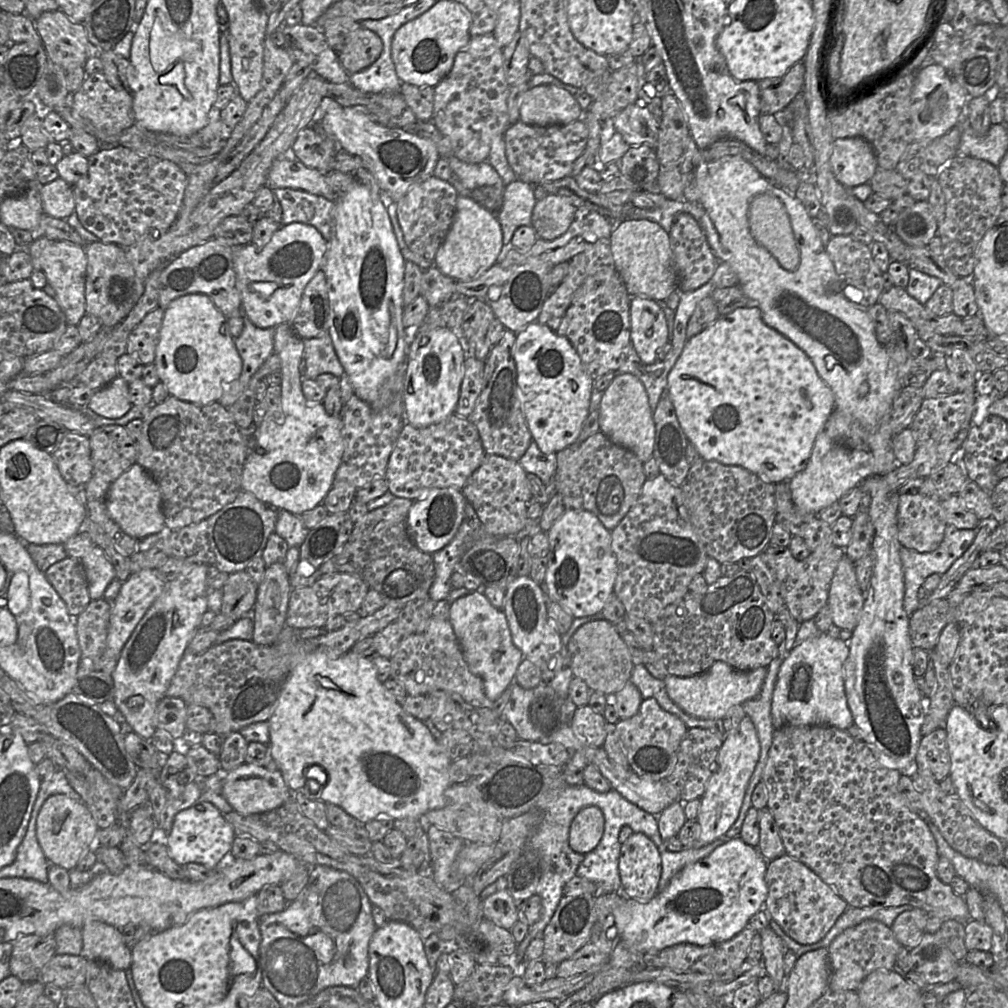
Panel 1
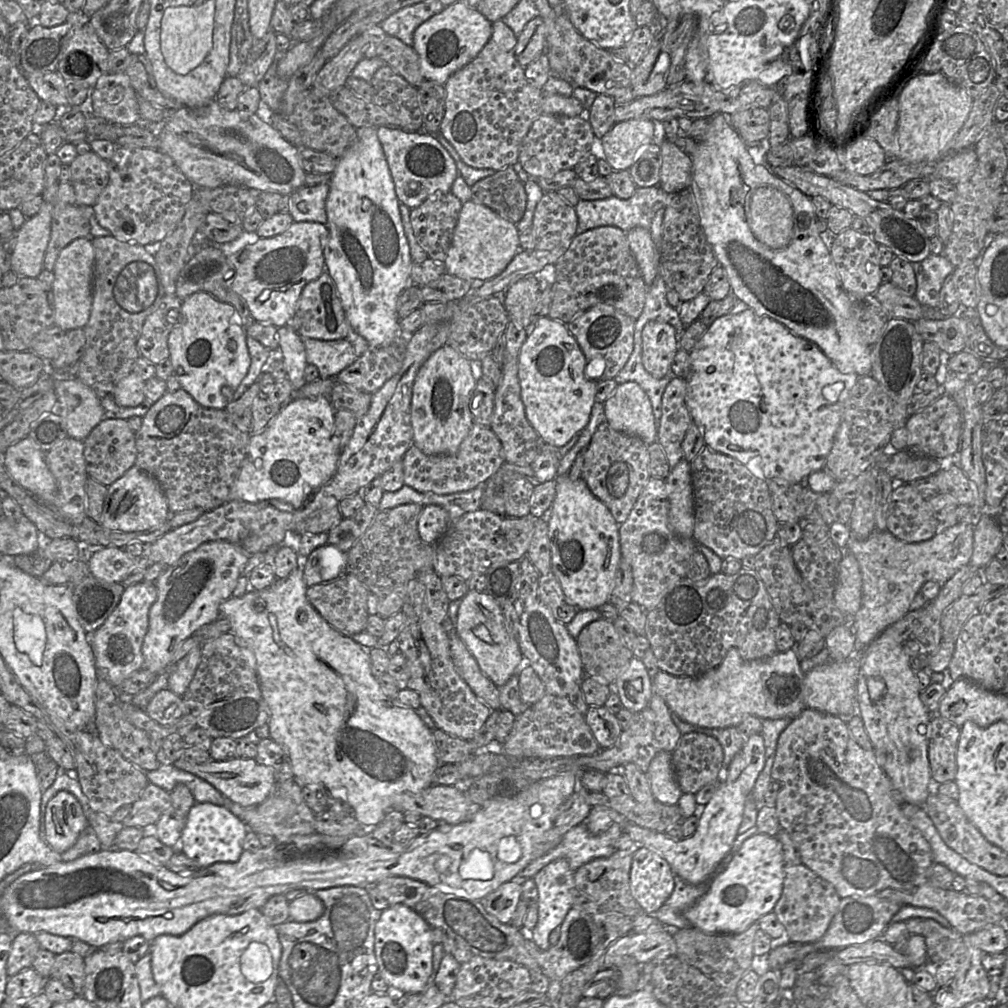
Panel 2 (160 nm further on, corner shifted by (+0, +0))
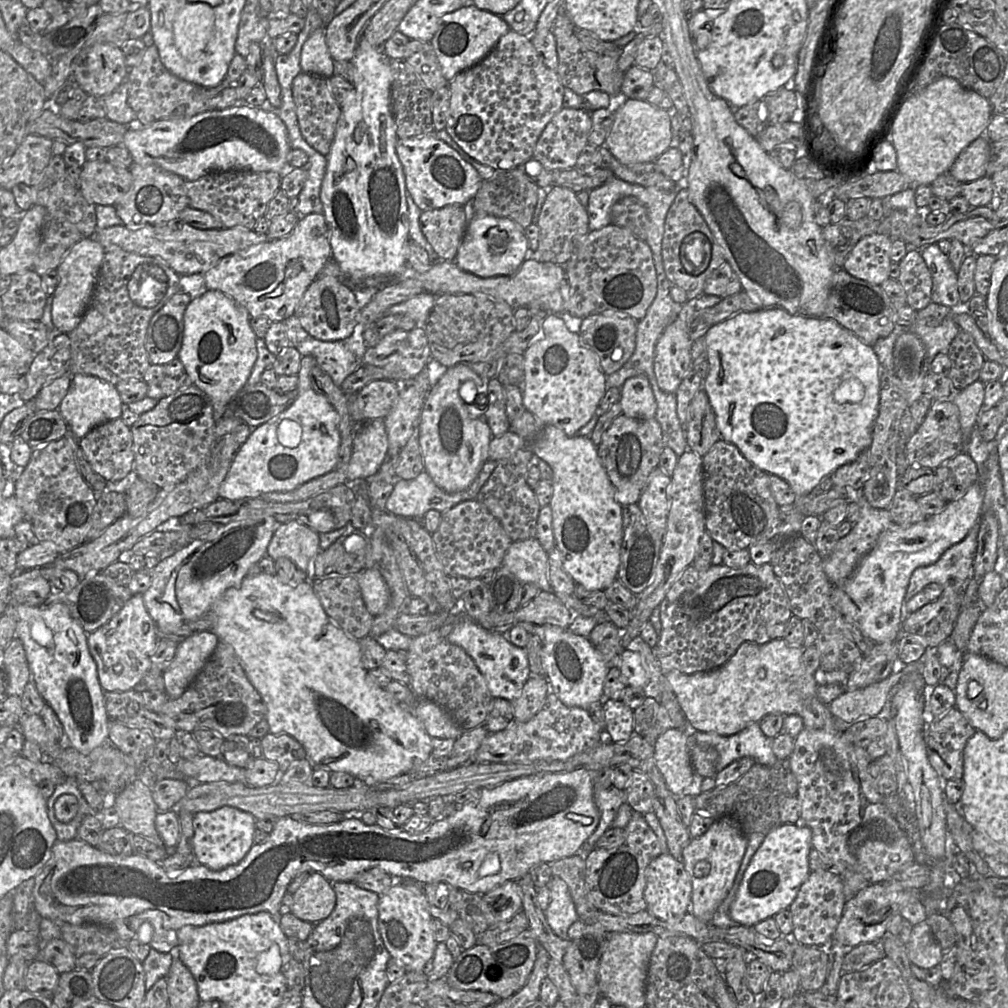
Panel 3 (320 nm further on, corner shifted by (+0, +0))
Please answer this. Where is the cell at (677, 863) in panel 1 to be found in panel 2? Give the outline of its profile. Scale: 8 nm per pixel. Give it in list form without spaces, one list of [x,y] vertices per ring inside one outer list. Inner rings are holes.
[[[675,875],[674,880],[675,887],[672,894],[656,912],[652,913],[673,932],[691,926],[684,913],[707,892],[711,881],[693,884],[678,875]]]

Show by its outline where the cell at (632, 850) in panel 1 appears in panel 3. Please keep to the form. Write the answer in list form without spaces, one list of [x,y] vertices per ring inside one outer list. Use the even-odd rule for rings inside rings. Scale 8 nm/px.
[[[670,853],[653,859],[645,871],[647,911],[661,920],[679,920],[690,911],[692,883],[682,861]]]

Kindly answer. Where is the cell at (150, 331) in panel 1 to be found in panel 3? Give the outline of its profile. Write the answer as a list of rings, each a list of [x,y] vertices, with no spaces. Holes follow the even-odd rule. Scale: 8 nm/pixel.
[[[178,292],[151,318],[146,334],[146,351],[151,364],[167,364],[177,358],[184,333],[184,312],[192,298]]]

